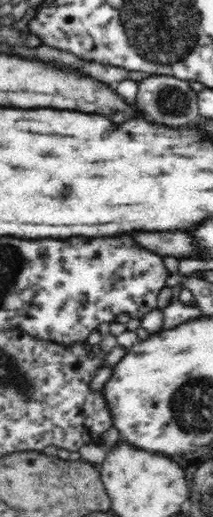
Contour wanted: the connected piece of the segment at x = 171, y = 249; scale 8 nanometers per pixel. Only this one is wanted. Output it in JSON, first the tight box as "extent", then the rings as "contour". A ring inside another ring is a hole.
{"extent":[131,231,196,259],"contour":[[[131,231],[133,239],[139,239],[143,247],[151,247],[151,251],[160,256],[179,257],[184,255],[185,259],[194,254],[196,245],[191,245],[189,237],[185,233],[163,233],[163,231]]]}

